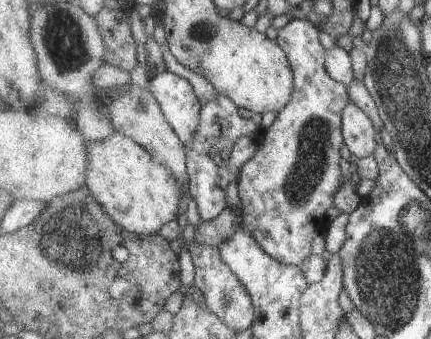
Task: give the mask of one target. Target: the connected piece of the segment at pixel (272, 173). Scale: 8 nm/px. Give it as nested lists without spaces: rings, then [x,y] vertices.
[[[295,18],[282,29],[278,29],[278,37],[276,37],[276,43],[280,45],[287,52],[289,59],[291,60],[292,75],[294,75],[294,93],[292,93],[291,101],[288,106],[280,111],[276,115],[276,119],[272,125],[259,136],[260,149],[257,155],[246,163],[246,166],[242,170],[242,176],[239,179],[239,198],[242,201],[242,207],[244,211],[244,229],[248,233],[252,233],[256,237],[256,241],[260,243],[260,247],[268,253],[271,257],[274,257],[280,263],[290,266],[301,266],[307,257],[312,254],[312,241],[314,237],[324,231],[326,226],[326,215],[328,215],[328,209],[334,206],[334,195],[336,191],[340,189],[342,185],[342,167],[340,167],[340,149],[345,144],[345,138],[343,135],[343,110],[348,103],[349,89],[341,82],[335,81],[329,74],[326,68],[327,63],[327,51],[326,47],[322,45],[320,41],[319,26],[312,25],[308,19]]]

